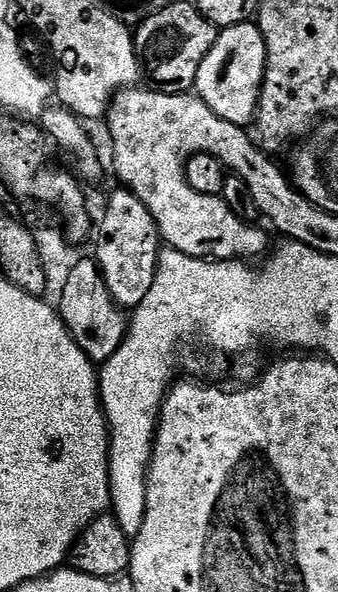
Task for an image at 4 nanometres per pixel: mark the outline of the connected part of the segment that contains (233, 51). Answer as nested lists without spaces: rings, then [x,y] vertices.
[[[247,21],[219,30],[217,41],[200,65],[194,86],[197,98],[202,99],[216,117],[245,128],[255,122],[265,79],[266,42],[257,22]]]

